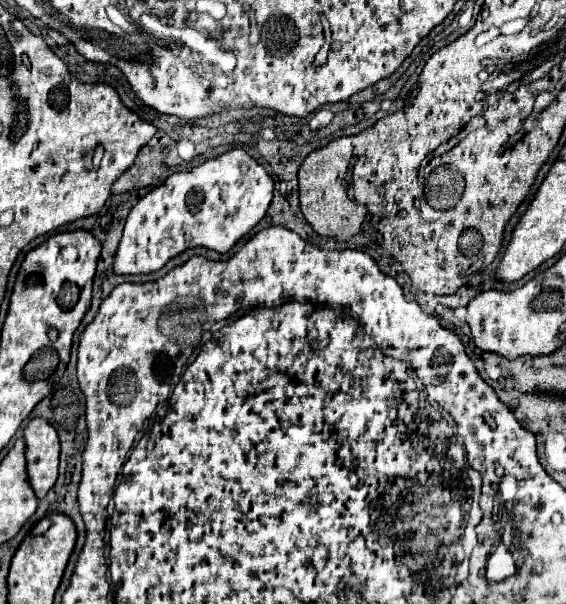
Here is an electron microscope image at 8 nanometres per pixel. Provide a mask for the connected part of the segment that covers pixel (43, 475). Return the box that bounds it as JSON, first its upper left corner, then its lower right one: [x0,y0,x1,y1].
[24,418,58,500]

